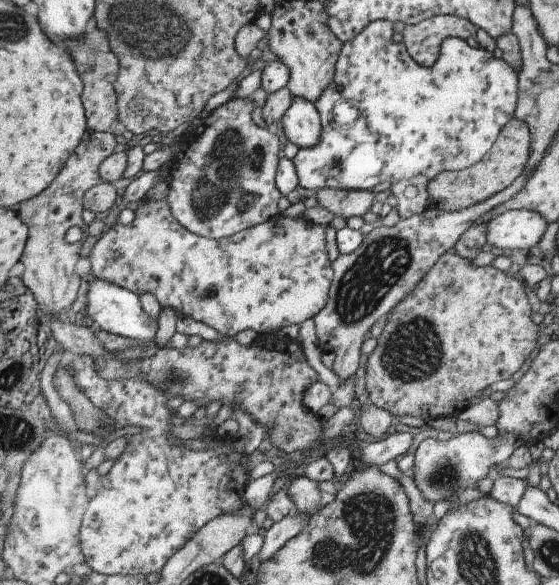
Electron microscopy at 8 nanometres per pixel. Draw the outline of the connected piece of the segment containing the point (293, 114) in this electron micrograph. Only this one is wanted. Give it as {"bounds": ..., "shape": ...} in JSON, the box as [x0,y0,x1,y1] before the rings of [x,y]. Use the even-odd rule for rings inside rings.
{"bounds":[282,95,323,148],"shape":[[[293,95],[291,105],[284,111],[282,124],[288,141],[299,148],[319,143],[323,127],[315,104],[308,99]]]}

